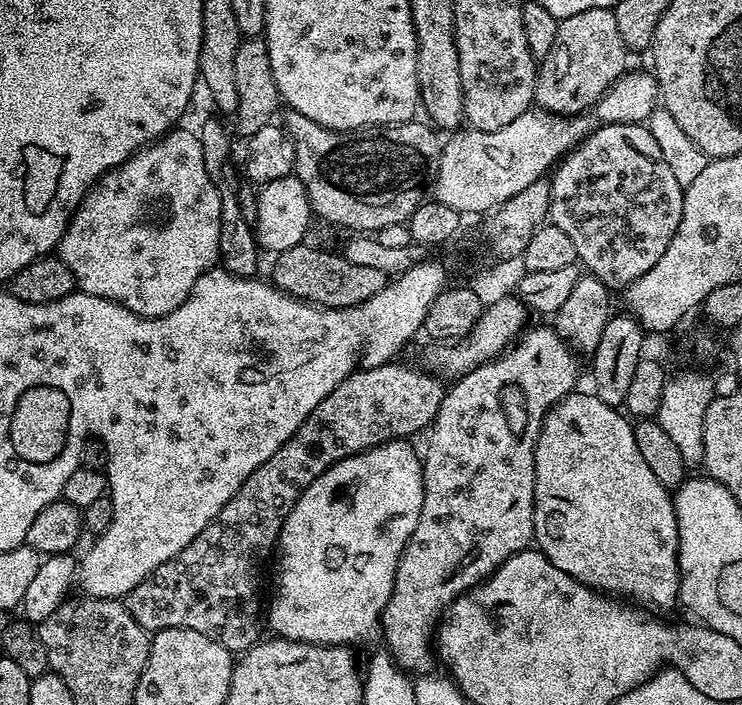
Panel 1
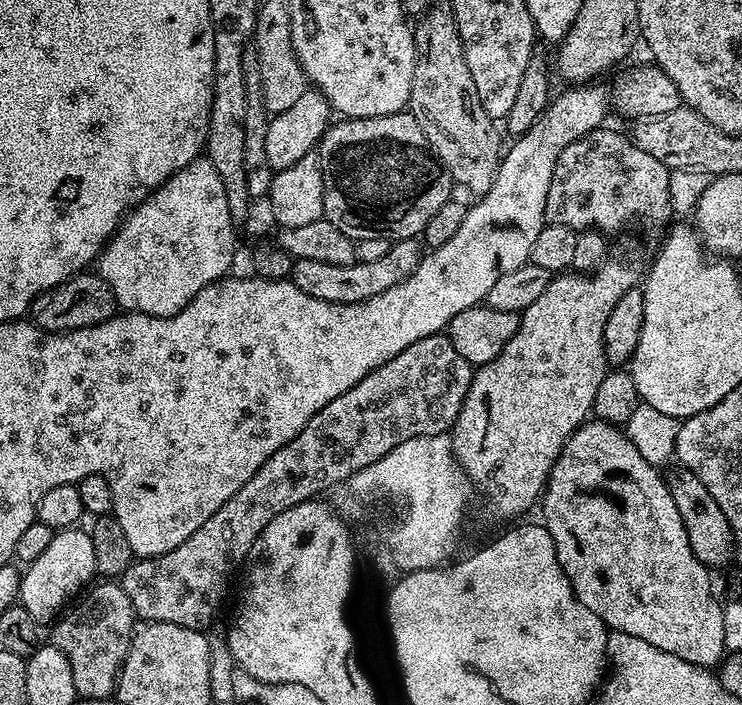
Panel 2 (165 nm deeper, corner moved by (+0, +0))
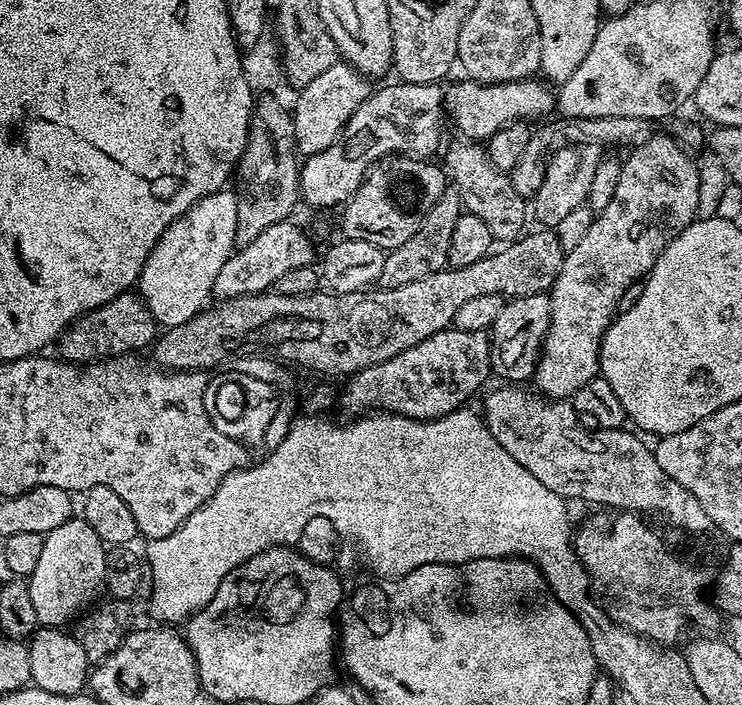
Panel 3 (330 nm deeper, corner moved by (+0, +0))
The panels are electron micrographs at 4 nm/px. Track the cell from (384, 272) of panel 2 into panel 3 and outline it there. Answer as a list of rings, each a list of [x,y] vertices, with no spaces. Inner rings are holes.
[[[445,191],[438,202],[422,218],[418,230],[402,246],[391,249],[382,262],[382,274],[378,281],[381,288],[397,288],[407,286],[410,282],[418,282],[418,278],[430,278],[430,274],[438,274],[448,267],[450,254],[450,238],[454,238],[454,225],[462,215],[460,197],[455,191]]]

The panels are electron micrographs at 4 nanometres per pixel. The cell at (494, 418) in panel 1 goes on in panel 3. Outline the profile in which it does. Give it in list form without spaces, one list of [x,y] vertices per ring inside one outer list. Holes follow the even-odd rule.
[[[649,135],[631,149],[633,152],[628,157],[623,157],[622,174],[614,189],[614,198],[610,198],[606,210],[595,213],[583,242],[566,253],[562,270],[550,289],[552,321],[544,339],[544,351],[536,365],[534,384],[541,393],[552,398],[571,398],[579,388],[586,386],[586,382],[597,379],[604,335],[612,321],[617,319],[626,294],[633,291],[635,284],[632,283],[643,281],[668,243],[697,219],[700,169],[697,161],[692,161],[686,154],[688,152],[675,142],[668,136]]]

